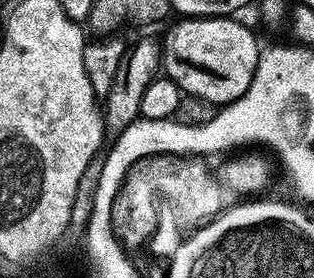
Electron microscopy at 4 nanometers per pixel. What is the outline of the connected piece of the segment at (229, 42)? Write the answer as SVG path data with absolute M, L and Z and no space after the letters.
M234 16L209 18L183 17L160 42L161 69L165 77L173 80L183 94L200 96L219 104L235 102L248 84L252 84L258 67L260 45L254 34Z

